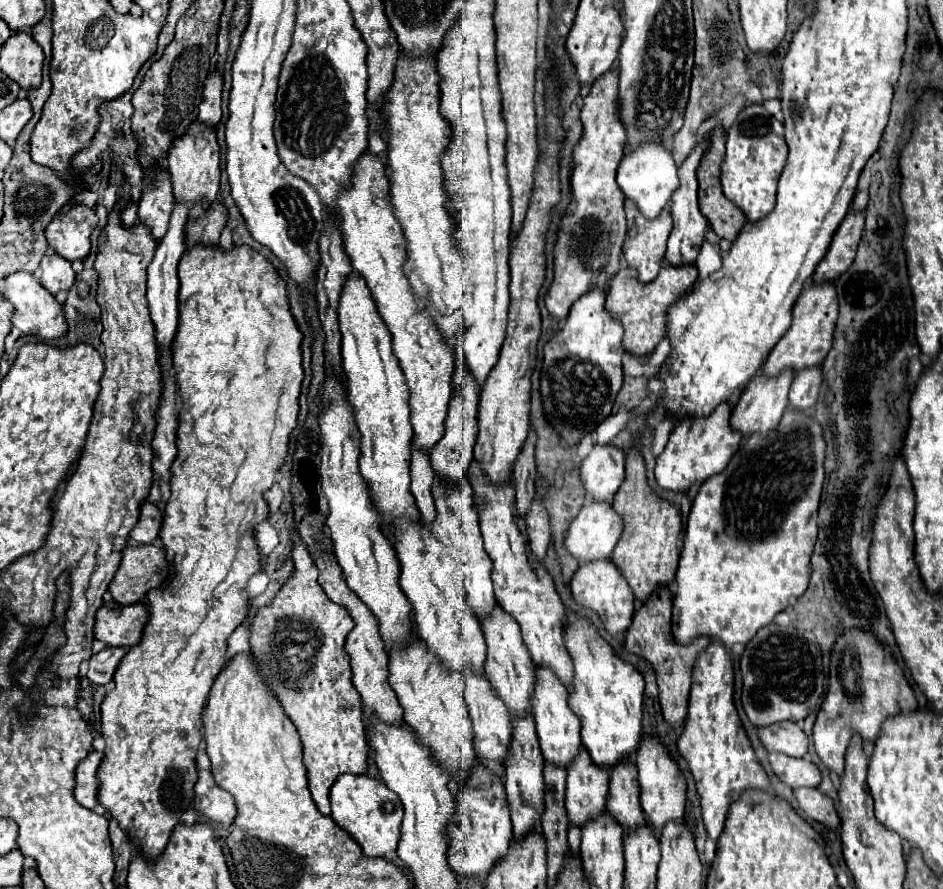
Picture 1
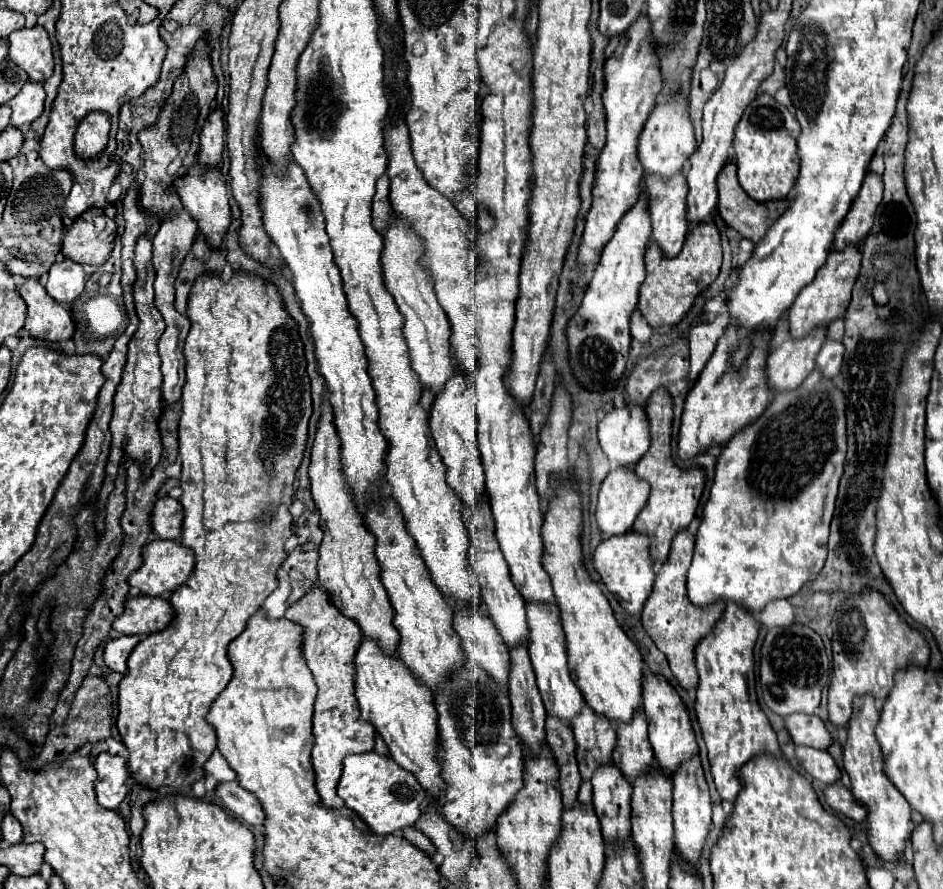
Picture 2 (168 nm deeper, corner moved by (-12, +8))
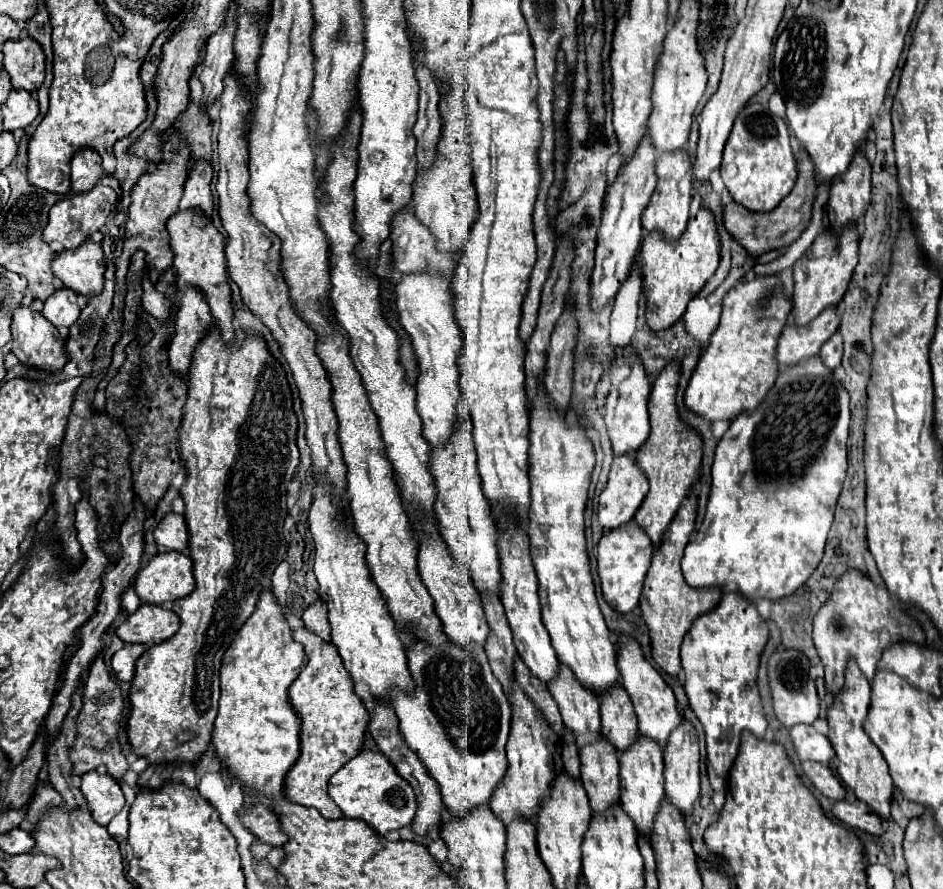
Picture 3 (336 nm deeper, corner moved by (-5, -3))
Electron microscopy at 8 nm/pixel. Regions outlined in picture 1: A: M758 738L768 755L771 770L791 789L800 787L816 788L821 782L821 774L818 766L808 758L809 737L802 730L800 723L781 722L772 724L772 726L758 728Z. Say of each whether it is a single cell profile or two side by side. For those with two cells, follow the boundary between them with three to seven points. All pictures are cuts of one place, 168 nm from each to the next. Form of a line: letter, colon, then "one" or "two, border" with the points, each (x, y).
A: two, border (769, 753), (777, 751), (789, 756), (807, 757)

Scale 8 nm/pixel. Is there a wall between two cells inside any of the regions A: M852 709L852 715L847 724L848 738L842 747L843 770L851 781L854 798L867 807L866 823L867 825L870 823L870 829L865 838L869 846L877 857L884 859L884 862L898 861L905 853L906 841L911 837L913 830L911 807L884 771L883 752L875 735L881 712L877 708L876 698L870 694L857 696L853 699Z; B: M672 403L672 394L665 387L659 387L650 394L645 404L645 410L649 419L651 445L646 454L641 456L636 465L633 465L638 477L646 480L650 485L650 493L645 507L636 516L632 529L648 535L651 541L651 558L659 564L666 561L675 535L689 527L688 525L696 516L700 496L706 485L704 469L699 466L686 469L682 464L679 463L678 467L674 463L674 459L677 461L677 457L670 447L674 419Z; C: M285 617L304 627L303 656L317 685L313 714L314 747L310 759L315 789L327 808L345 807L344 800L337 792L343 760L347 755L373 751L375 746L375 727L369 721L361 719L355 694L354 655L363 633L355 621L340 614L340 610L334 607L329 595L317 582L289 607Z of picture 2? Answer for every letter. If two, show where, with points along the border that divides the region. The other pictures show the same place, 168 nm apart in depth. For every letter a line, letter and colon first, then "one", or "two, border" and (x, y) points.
A: one
B: one
C: one

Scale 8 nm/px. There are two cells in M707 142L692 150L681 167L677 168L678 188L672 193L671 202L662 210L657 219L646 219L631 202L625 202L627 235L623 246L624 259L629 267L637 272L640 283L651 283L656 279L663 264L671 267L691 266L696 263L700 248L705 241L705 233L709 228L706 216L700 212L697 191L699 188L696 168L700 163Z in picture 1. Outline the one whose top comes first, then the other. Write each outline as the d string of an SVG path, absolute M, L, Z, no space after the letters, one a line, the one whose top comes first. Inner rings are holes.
M707 142L692 150L681 167L677 168L678 188L672 193L671 202L668 206L671 210L673 228L667 239L667 251L665 252L665 264L671 267L691 266L696 263L700 248L705 241L705 233L709 228L706 216L700 212L697 191L699 188L696 177L696 168L700 163L704 152L707 150Z
M625 202L625 216L627 222L627 235L623 246L624 259L629 267L637 272L640 283L651 283L656 279L663 264L665 264L665 252L667 251L667 239L673 228L671 210L665 208L657 219L646 219L637 207L631 202Z

